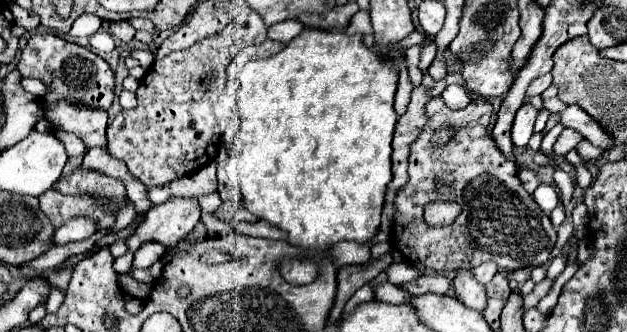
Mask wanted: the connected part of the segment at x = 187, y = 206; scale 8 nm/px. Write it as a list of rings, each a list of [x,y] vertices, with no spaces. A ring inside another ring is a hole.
[[[191,196],[191,198],[171,198],[169,202],[163,202],[163,204],[157,204],[153,206],[147,214],[145,214],[145,222],[137,228],[137,232],[133,236],[129,236],[127,244],[129,244],[129,252],[121,258],[115,260],[113,268],[115,272],[119,274],[127,274],[131,270],[131,262],[133,262],[133,252],[145,242],[145,240],[157,240],[165,246],[173,246],[175,242],[179,242],[183,236],[187,236],[189,232],[193,232],[193,228],[199,224],[199,218],[201,218],[201,206],[199,202]]]

